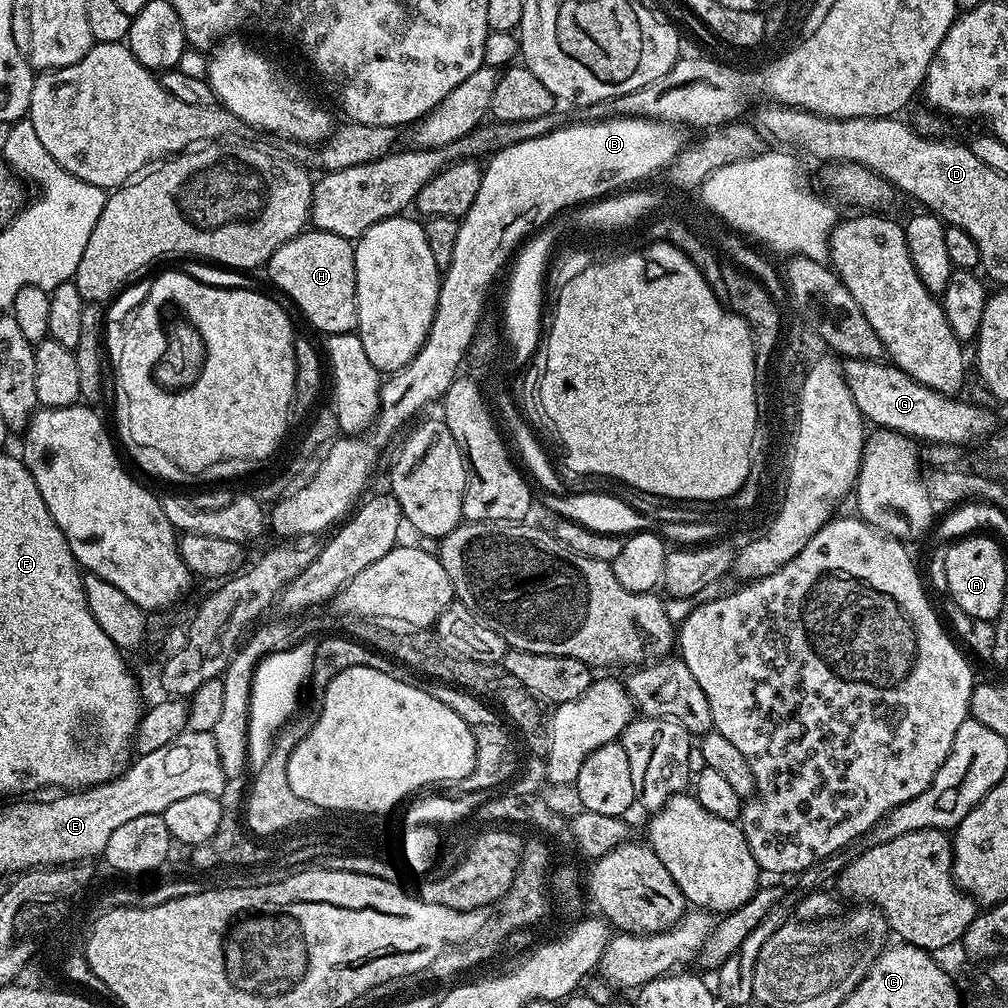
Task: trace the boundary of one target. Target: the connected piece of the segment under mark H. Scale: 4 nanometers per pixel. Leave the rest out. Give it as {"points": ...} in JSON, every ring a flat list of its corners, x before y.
{"points":[[305,230,293,240,287,240,268,259,268,276,296,303,296,308,328,336,356,332,356,271,354,270,353,241,338,234]]}

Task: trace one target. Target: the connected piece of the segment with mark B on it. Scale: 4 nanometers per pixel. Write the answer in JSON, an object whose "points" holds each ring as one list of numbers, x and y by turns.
{"points":[[616,116,602,120,587,119,583,123,565,123,555,128,553,132,547,132,538,138,530,138,526,142,511,144,487,157,488,165,486,163,483,165,480,174,478,195,474,197,470,210,466,210,466,214,459,217,460,225,458,239,454,242,454,255,450,258,450,266,443,269,440,277,438,306,434,310,434,322,430,326,426,342,407,366,391,373,381,383,380,412,376,415,376,423,363,434,341,435,339,440,332,443,323,460,317,464,316,471,311,473,307,483,300,486,305,488,300,488,297,492,289,491,273,508,270,508,270,528,271,531,273,528,280,538,304,535,319,537,320,532,327,533,335,529,361,503,362,497,369,491,368,479,371,478,372,471,380,460,380,451,391,442,392,435,403,424,411,425,417,419,415,416,427,404,432,404,435,400,437,403,444,397,448,387,456,381,465,363,467,348,486,309,484,299,487,298,496,275,504,267,504,271,509,267,510,261,529,237,557,219,563,213,560,212,563,208,575,209,585,202,595,201,617,190,627,189,637,183,635,180,646,179,647,176,654,175,659,168,660,171,667,169,686,147,686,139,684,140,683,134,680,133,683,131,677,125,667,124,661,120]]}

